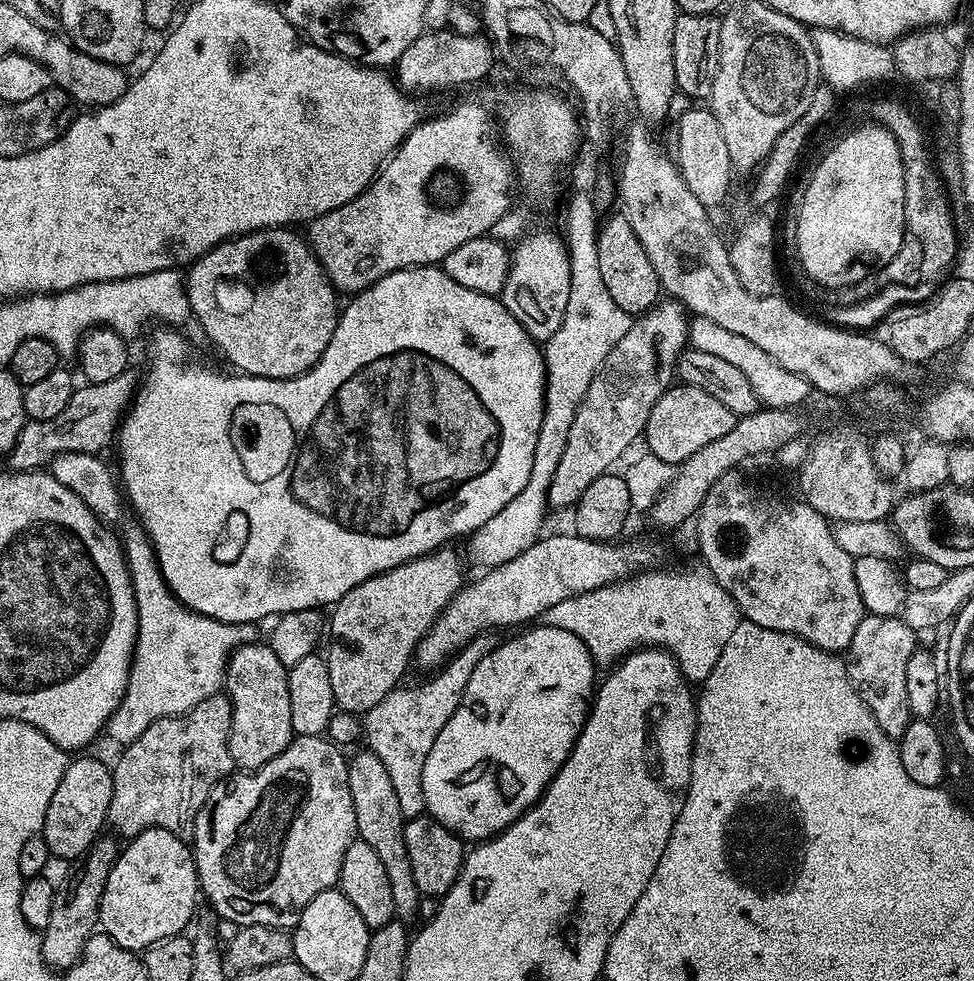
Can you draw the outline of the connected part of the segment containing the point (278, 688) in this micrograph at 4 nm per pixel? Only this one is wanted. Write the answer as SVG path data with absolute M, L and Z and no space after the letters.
M253 642L237 648L224 671L223 691L232 703L232 733L228 749L233 765L255 770L270 762L291 744L294 733L290 722L288 669L278 662L278 654L267 643Z

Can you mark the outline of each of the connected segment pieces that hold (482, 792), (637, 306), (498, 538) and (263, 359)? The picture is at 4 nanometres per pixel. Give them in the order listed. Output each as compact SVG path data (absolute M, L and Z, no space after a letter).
M532 626L521 632L524 633L514 637L513 640L505 639L490 654L486 654L486 658L482 658L478 666L474 668L474 672L470 674L469 685L462 694L461 704L454 710L453 717L442 726L441 733L435 738L430 752L426 755L425 765L422 766L422 792L425 794L427 815L434 817L439 824L449 828L454 835L465 842L483 842L491 840L499 832L505 832L523 812L527 812L544 795L544 789L558 774L558 770L566 762L566 758L578 742L580 732L588 721L590 701L593 699L594 689L598 684L597 665L592 663L592 656L586 650L582 638L570 634L570 630L543 626Z
M617 214L605 224L603 221L596 233L596 245L598 270L602 270L602 282L606 282L610 298L633 318L655 308L662 296L658 274L654 274L654 266L650 266L650 258L646 258L646 250L642 250L642 242L638 242L638 234L634 234L634 226L630 226L627 216Z
M538 436L538 443L534 450L534 465L530 470L529 481L522 488L517 497L512 498L490 521L480 526L469 537L470 556L482 568L496 568L504 565L512 558L516 558L524 549L528 549L541 535L540 526L547 513L547 501L550 482L553 480L554 470L558 468L559 459L565 449L564 436Z
M288 226L283 228L266 228L258 232L247 232L244 236L233 236L230 240L223 240L221 244L211 248L205 256L192 261L186 272L186 287L190 310L194 320L200 323L200 328L208 335L209 342L236 367L233 369L237 373L246 376L261 376L271 380L289 380L295 376L302 375L303 372L309 372L322 358L326 346L330 346L330 338L336 329L336 321L338 319L338 304L336 308L337 289L333 288L328 280L324 267L321 266L318 258L313 254L307 239L301 233L299 236L296 230Z

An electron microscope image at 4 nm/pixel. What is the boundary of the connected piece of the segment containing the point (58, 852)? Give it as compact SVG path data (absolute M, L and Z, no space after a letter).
M80 754L69 759L66 774L62 774L62 782L58 782L58 790L54 790L50 806L46 806L42 835L46 846L57 861L59 859L79 861L103 833L100 831L105 831L108 822L112 797L111 767L92 756L84 755L88 754Z

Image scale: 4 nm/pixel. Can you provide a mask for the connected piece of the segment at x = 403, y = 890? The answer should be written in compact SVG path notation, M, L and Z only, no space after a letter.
M362 750L348 760L348 785L350 798L354 798L356 835L359 840L366 842L366 846L370 846L370 850L374 850L374 854L378 854L378 862L382 862L386 870L386 878L390 881L390 898L394 898L395 919L400 922L415 921L421 895L414 882L414 870L410 870L410 856L406 854L405 818L398 806L390 776L376 753Z

